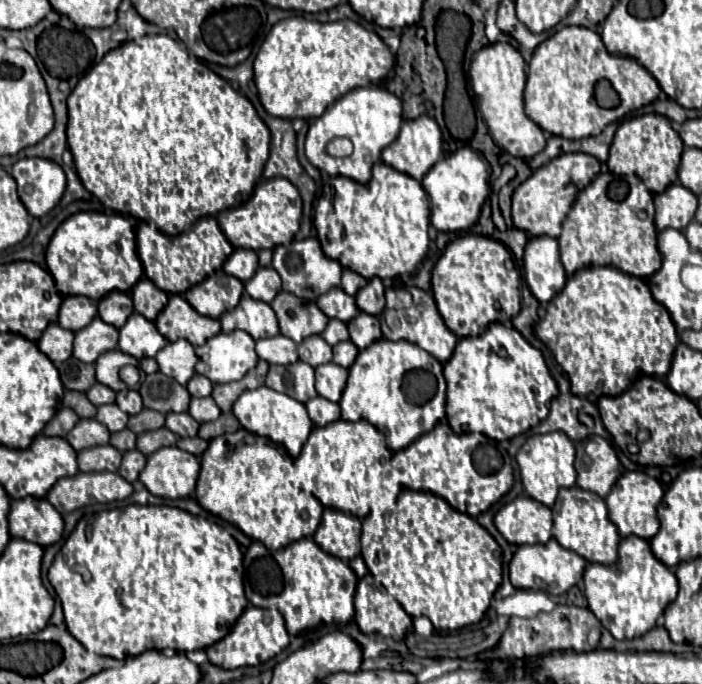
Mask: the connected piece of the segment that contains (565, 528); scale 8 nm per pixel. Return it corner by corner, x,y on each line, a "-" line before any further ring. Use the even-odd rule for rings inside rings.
575,485
559,491
557,503
551,507
551,511
553,511
553,537
559,541
561,547
571,549
581,557
585,557
587,561
595,561
601,565
617,561
617,545
621,537
617,527
609,519
603,497

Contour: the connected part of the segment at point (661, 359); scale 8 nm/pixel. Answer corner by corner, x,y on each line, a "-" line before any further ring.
587,267
573,273
565,287
549,301
547,313
535,327
535,333
553,351
557,363
569,375
571,391
575,395
593,393
597,397
619,395
641,375
665,377
679,341
669,311
653,299
645,281
615,267

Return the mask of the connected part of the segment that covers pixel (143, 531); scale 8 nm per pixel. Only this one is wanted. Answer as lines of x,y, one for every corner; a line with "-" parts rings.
127,505
123,509
105,509
95,515
85,515
73,533
67,537
65,545
55,555
51,567
49,567
49,581
59,595
63,603
63,613
67,615
67,629
69,633
87,649
101,657
113,657
113,659
125,659
127,655
139,655
147,649
175,649
175,651
195,651
205,649
213,645
229,627
237,621
241,611
247,607
245,591
243,591
243,579
241,579
241,549
239,543
217,523
201,519
189,511
183,511
179,507
167,507
167,505

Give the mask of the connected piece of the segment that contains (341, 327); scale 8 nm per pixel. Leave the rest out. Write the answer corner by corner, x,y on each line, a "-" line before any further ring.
329,319
325,331
321,333
321,337
329,343
329,345
337,345
341,341
347,341
349,339
349,331
347,331
347,325
339,319

